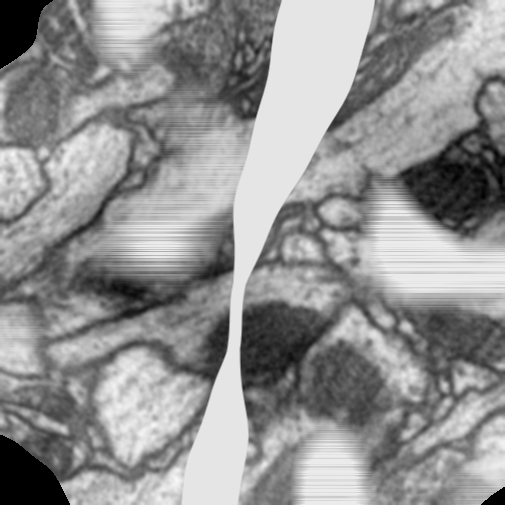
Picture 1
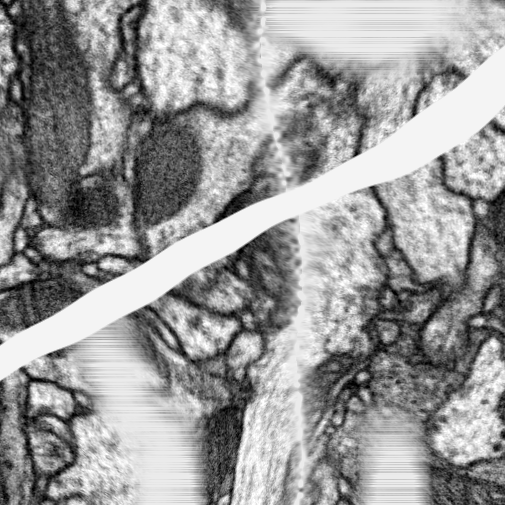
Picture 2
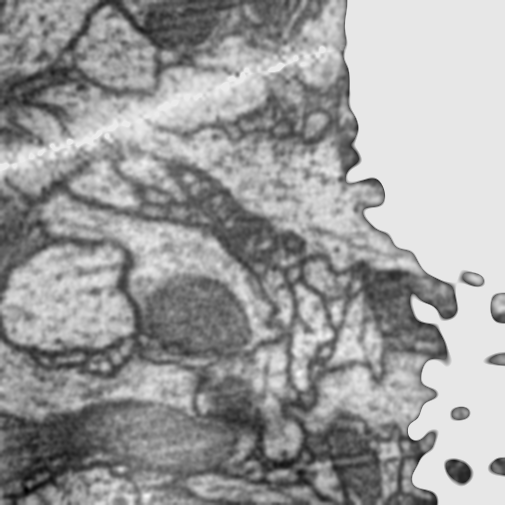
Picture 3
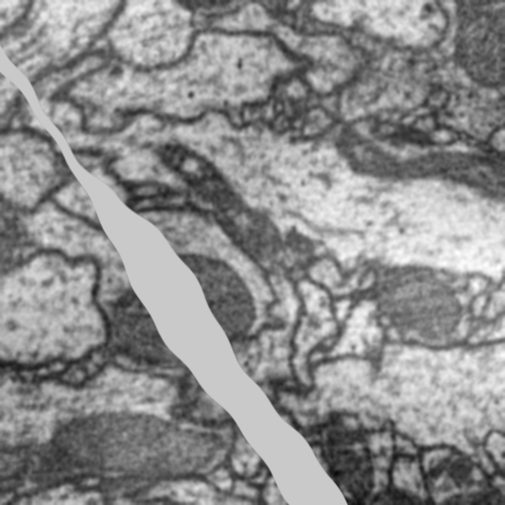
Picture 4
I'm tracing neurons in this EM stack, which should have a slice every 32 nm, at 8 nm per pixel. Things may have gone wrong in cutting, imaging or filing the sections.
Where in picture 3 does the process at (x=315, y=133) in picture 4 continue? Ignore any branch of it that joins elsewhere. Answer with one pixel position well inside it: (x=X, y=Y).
(x=315, y=123)

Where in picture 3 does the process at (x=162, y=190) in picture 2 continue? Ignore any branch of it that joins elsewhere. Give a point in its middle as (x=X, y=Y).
(x=195, y=294)

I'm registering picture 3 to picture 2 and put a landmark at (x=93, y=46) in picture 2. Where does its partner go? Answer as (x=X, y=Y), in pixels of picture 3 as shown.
(x=79, y=392)

